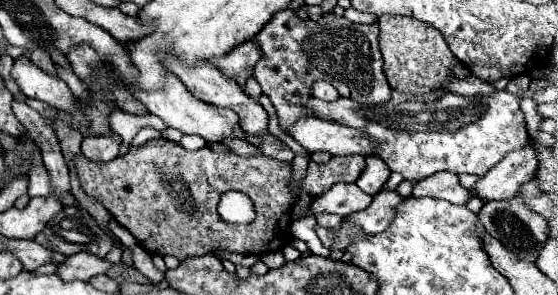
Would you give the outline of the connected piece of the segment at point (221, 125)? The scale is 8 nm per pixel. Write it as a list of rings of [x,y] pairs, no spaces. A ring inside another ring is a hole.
[[[170,75],[166,77],[166,83],[164,83],[164,89],[162,91],[140,91],[140,89],[134,89],[132,95],[136,99],[140,99],[148,111],[156,117],[160,117],[168,127],[174,127],[186,135],[200,135],[202,139],[206,139],[206,143],[222,143],[230,137],[234,137],[234,127],[238,123],[238,115],[230,109],[222,109],[222,107],[214,107],[214,105],[206,105],[198,99],[194,99],[190,95],[190,91],[186,89],[186,85],[176,77],[176,75]]]

